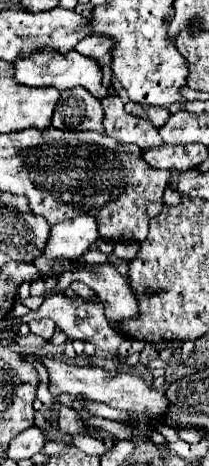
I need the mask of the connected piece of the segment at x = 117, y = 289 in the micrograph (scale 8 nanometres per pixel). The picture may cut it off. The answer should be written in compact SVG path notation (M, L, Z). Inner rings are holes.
M87 264L79 272L64 272L49 296L63 292L67 297L74 298L76 293L69 287L73 281L80 281L95 290L105 306L105 318L109 322L121 324L139 316L137 298L133 290L129 290L127 278L121 278L113 264Z

